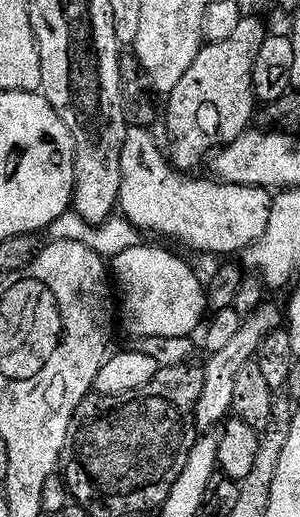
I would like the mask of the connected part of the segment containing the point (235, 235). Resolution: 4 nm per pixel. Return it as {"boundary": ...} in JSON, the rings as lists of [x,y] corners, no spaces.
{"boundary":[[[130,128],[123,143],[121,170],[120,212],[132,223],[134,229],[148,231],[154,229],[161,237],[170,237],[189,249],[198,249],[201,253],[236,253],[240,254],[253,245],[271,219],[273,197],[270,190],[258,189],[255,185],[227,185],[220,180],[200,181],[197,175],[190,175],[180,169],[174,169],[170,158],[157,146],[154,134],[148,129]]]}

